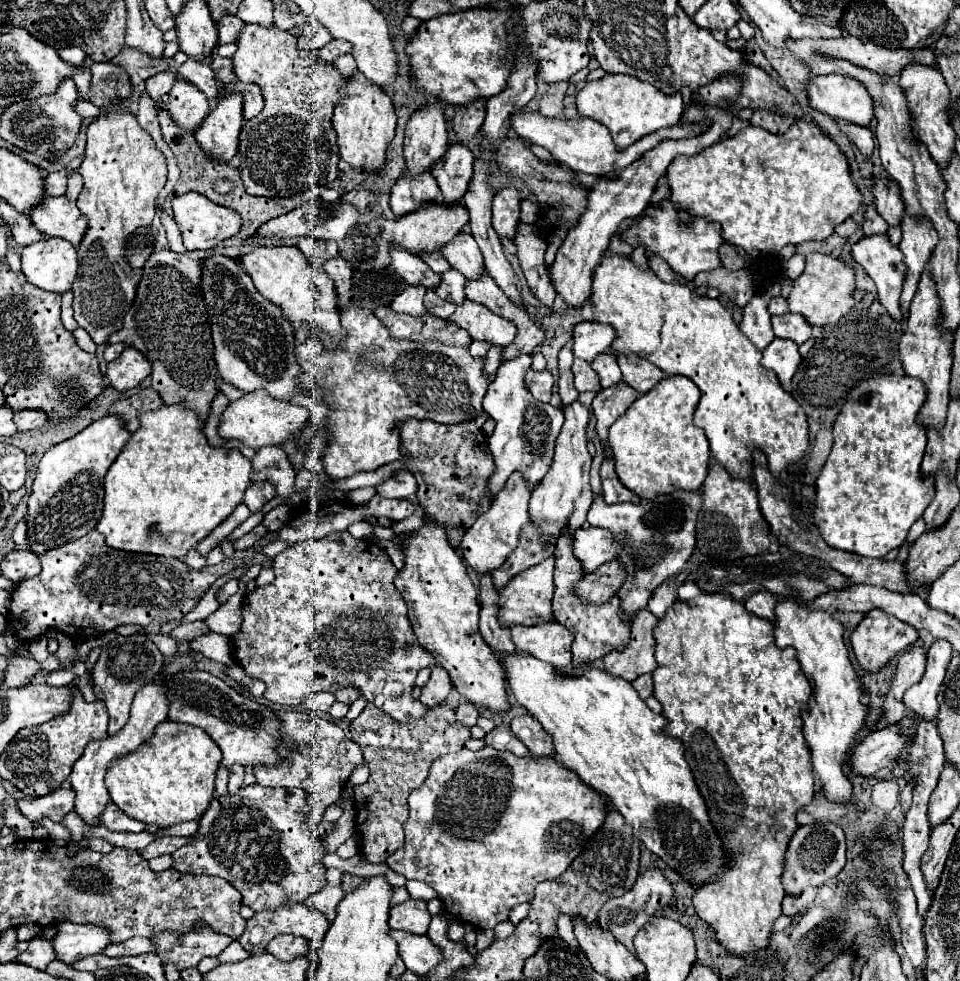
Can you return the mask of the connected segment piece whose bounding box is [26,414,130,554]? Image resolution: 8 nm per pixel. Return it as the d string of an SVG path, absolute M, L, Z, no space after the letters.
M108 414L42 456L28 498L26 522L32 552L40 554L54 546L62 546L96 528L104 504L104 476L128 440L130 432L122 424L122 418Z

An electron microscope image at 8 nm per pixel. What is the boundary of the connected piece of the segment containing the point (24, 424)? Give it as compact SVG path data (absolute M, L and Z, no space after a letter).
M18 410L14 412L14 422L18 430L30 430L30 428L40 428L48 420L46 412L38 410Z

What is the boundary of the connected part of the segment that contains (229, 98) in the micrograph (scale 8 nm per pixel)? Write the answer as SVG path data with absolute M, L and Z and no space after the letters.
M222 92L206 120L202 120L202 124L196 128L200 148L216 160L230 162L238 150L242 120L242 92Z

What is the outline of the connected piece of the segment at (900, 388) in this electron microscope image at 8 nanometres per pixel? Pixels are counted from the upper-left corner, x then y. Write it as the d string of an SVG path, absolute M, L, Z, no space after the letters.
M876 376L876 378L870 378L866 382L862 382L860 386L856 386L848 400L844 402L842 410L838 412L834 424L832 424L832 436L834 436L834 446L832 446L832 452L816 480L816 510L814 510L814 524L818 526L822 538L828 542L828 546L832 548L840 548L840 550L848 550L848 552L854 552L854 554L860 554L860 556L870 556L870 558L884 558L890 550L894 548L900 548L902 542L906 540L908 536L908 530L910 526L922 516L922 512L930 506L930 502L934 500L934 480L922 480L922 470L920 470L920 464L922 464L922 456L924 456L924 448L926 448L926 428L922 424L918 424L918 412L922 408L922 404L926 402L926 388L924 384L918 380L918 378L910 378L910 376Z

